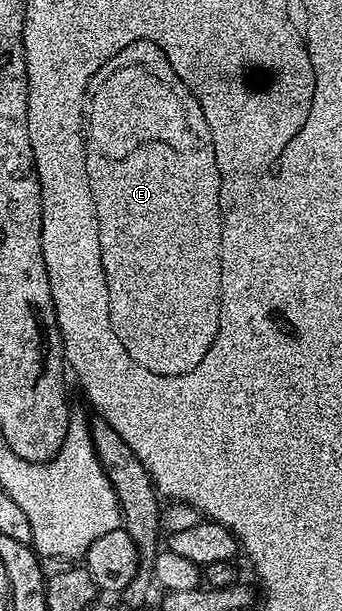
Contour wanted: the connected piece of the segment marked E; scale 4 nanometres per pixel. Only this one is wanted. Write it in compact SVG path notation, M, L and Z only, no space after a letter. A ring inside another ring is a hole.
M153 42L131 43L108 58L103 68L99 68L99 72L95 72L95 76L89 81L85 112L85 167L99 223L100 258L103 260L104 278L108 288L108 314L111 316L115 336L118 336L120 344L133 360L149 366L151 371L168 375L178 372L186 374L190 367L199 364L201 354L209 345L209 339L216 329L218 167L211 128L207 128L207 120L203 116L199 100L189 91L187 84L179 80L165 53Z

